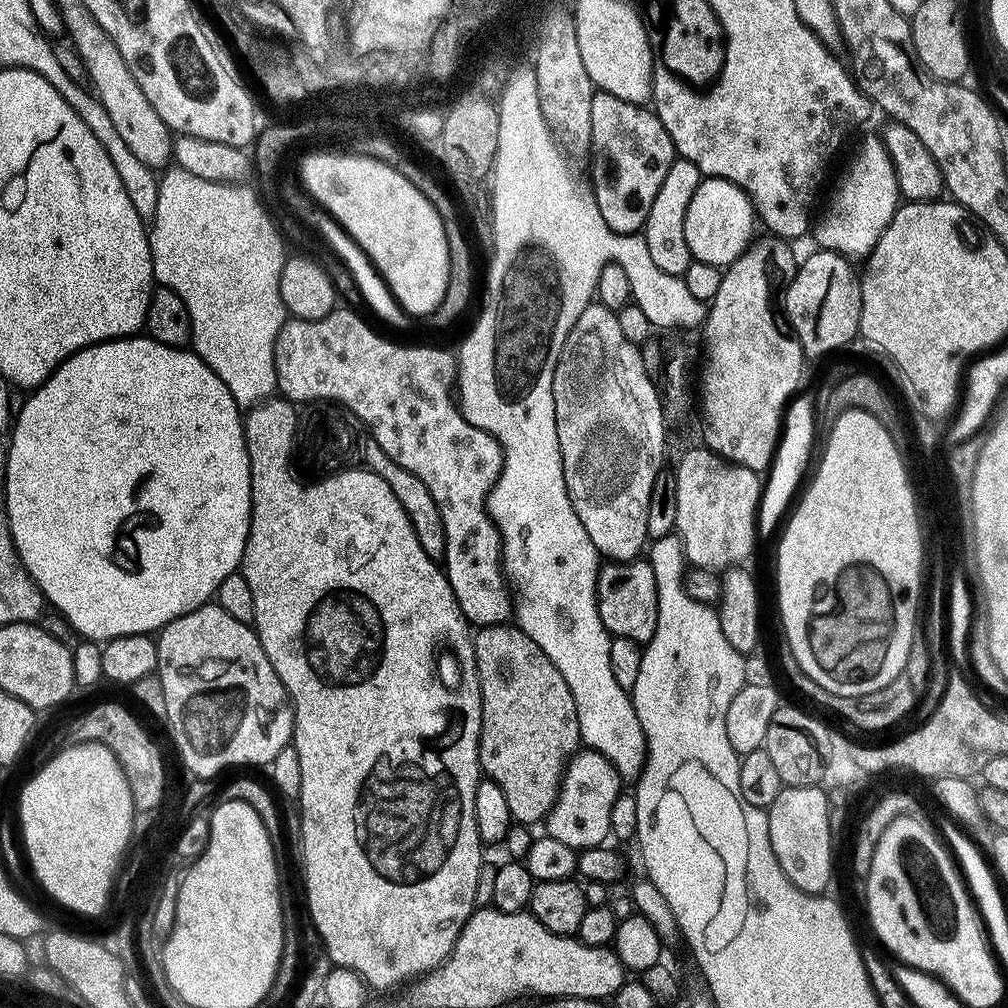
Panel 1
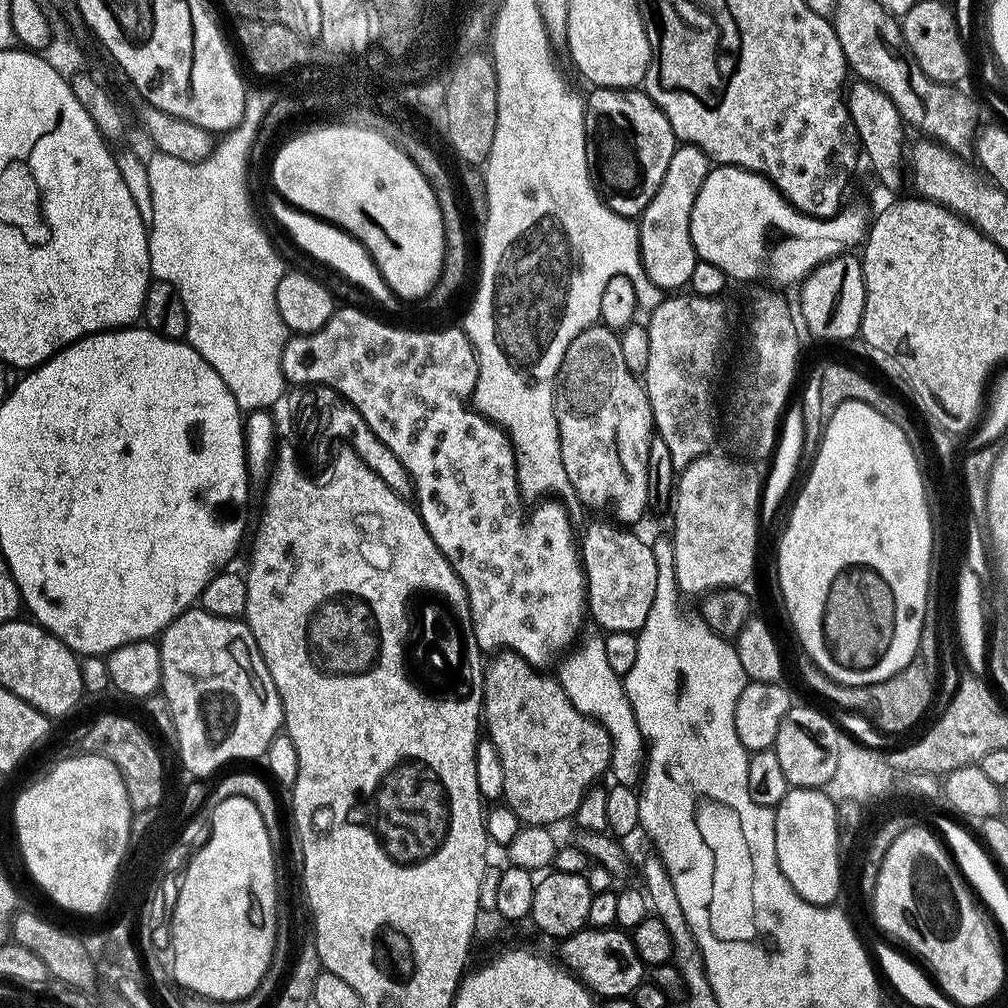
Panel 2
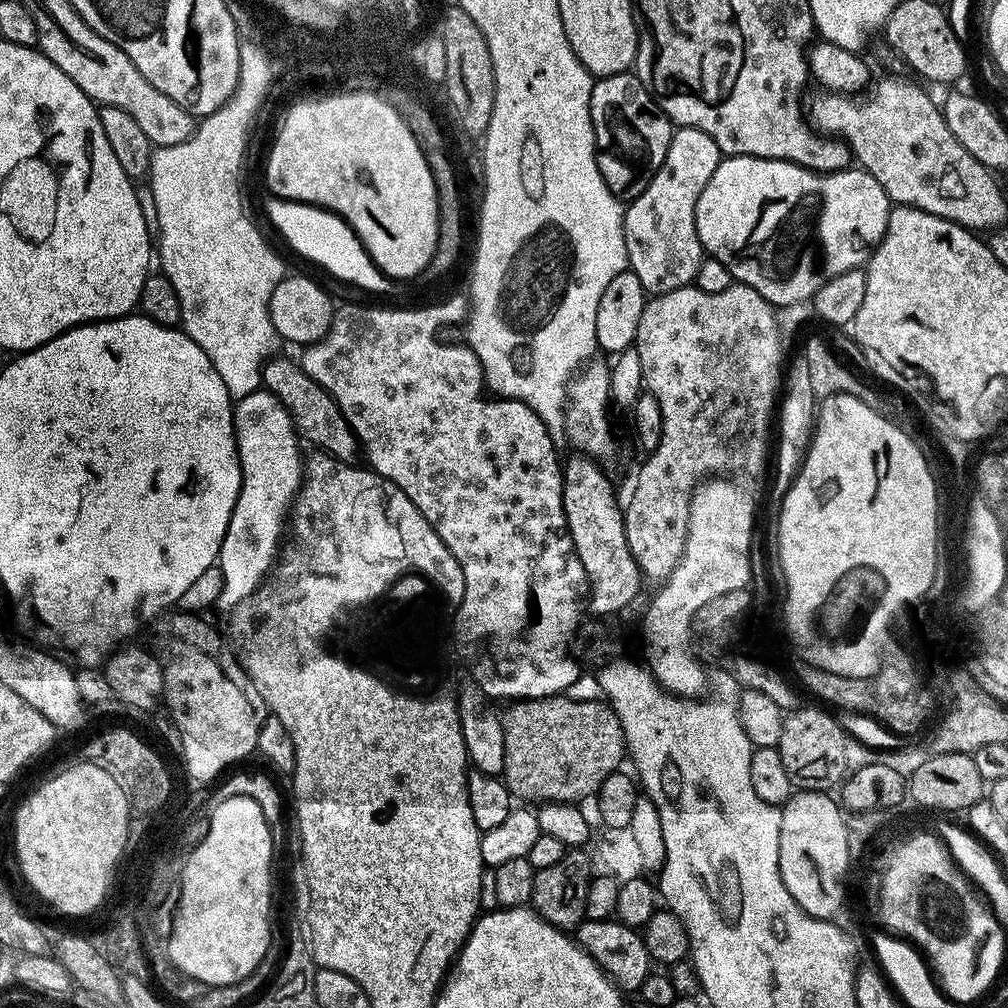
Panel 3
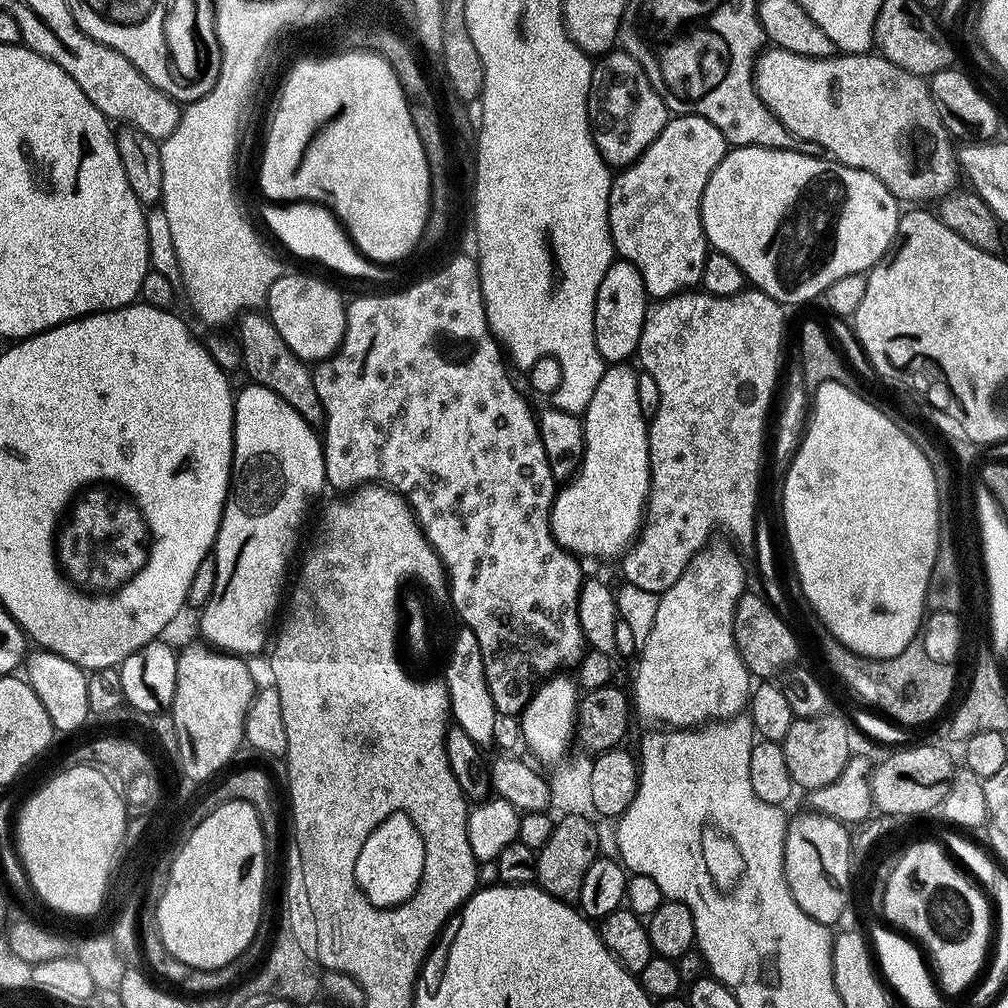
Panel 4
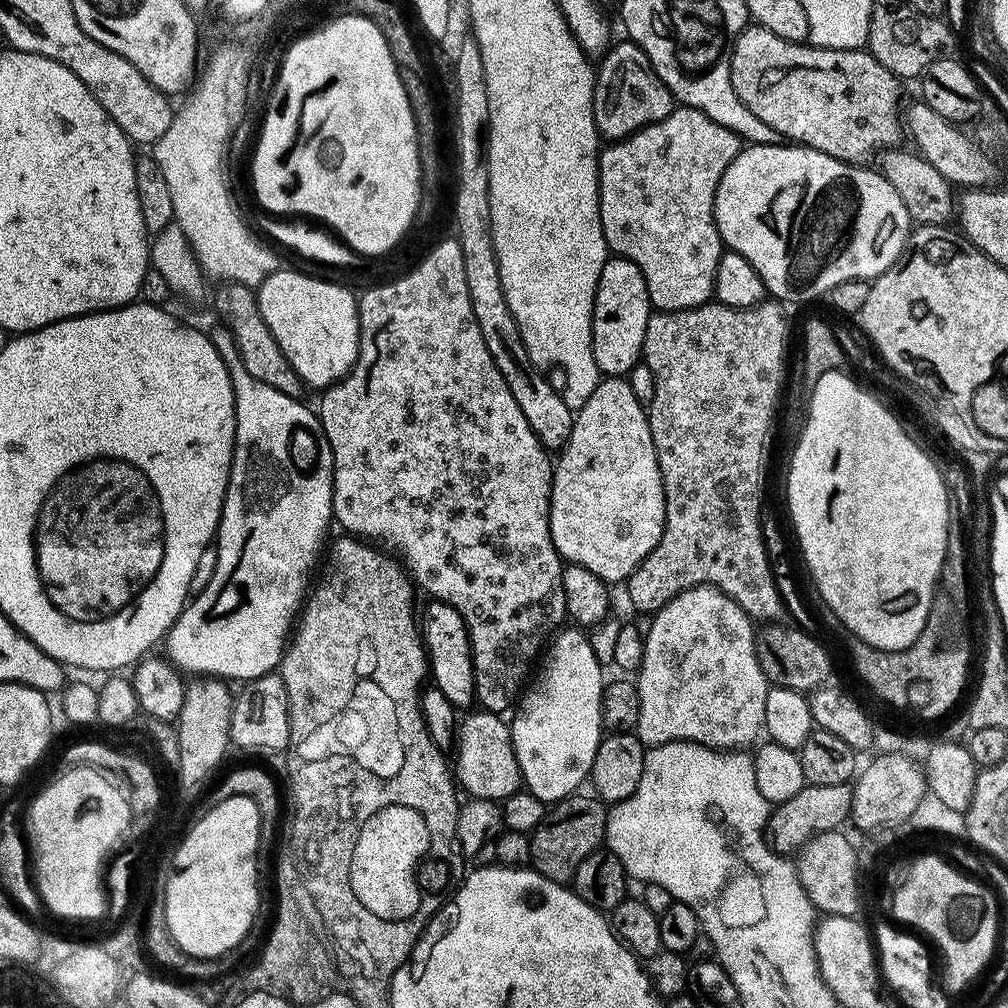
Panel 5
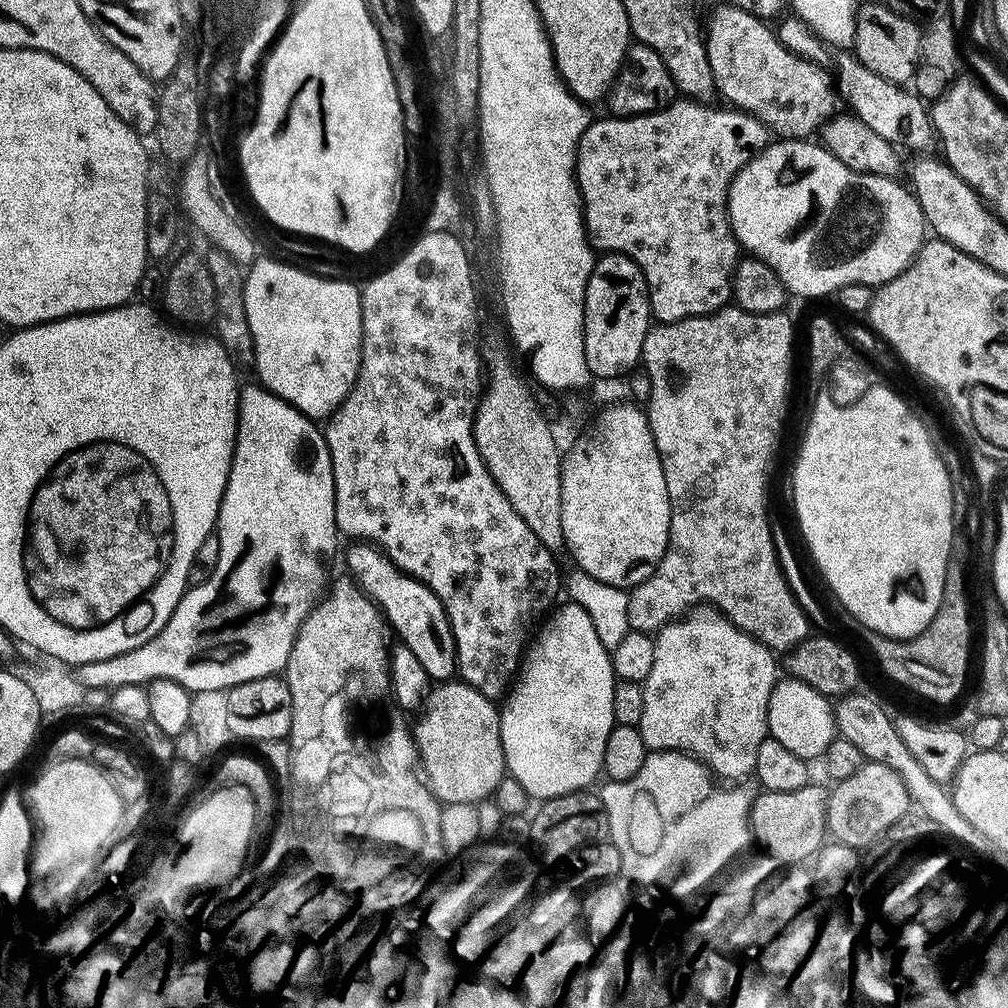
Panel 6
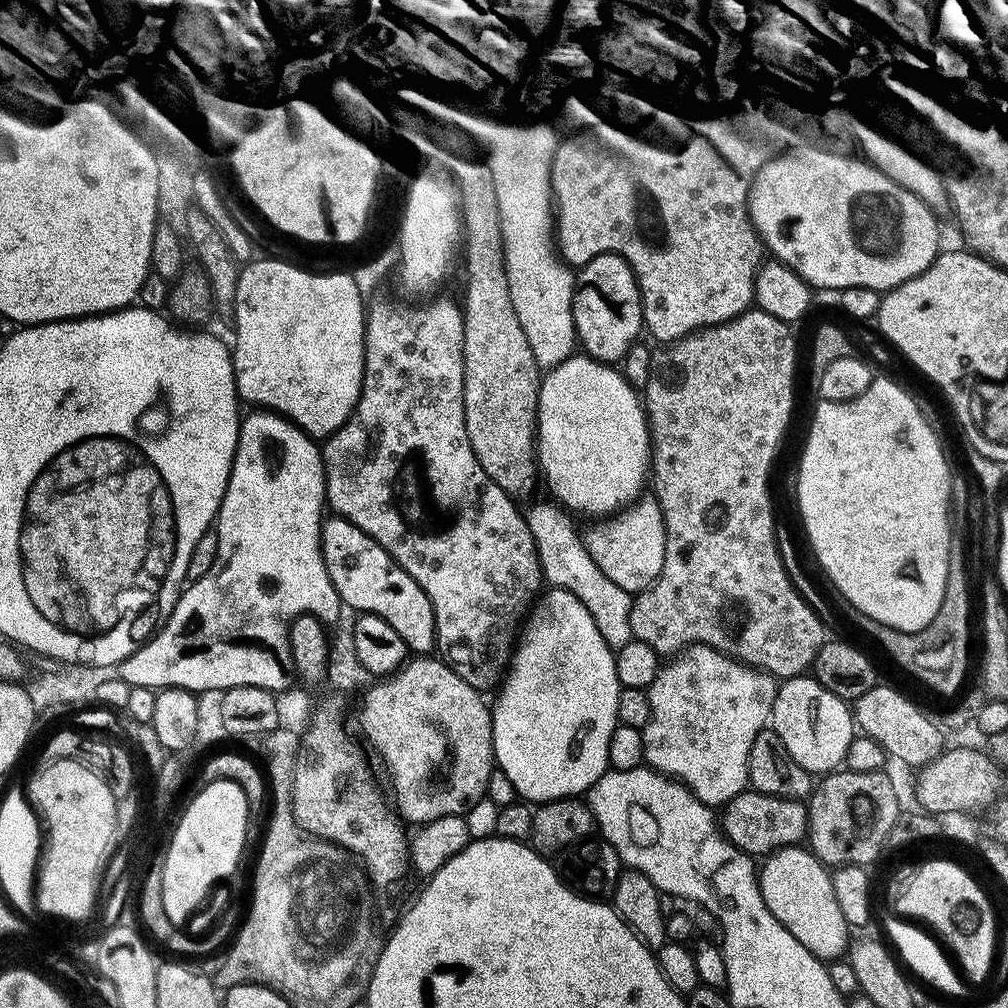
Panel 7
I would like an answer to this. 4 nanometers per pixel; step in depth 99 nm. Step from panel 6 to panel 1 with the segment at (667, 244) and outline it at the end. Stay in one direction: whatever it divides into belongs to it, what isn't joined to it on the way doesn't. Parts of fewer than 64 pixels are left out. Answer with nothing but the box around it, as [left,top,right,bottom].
[642,159,701,276]

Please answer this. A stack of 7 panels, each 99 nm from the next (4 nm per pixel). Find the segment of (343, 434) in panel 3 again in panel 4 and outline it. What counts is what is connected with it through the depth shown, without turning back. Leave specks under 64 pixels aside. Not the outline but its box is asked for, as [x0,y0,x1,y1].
[238,310,322,425]

